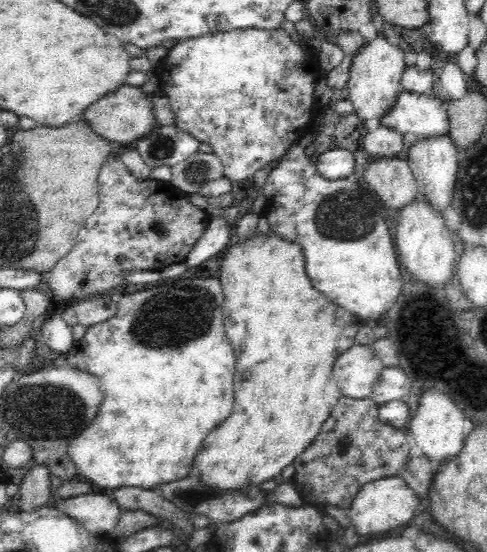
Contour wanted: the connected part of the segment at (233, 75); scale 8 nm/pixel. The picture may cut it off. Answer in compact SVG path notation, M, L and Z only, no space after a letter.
M285 27L216 32L180 40L163 59L162 69L170 83L164 83L168 87L162 87L162 91L166 93L177 128L211 145L213 153L223 163L223 174L228 180L251 178L270 161L282 156L296 139L304 139L308 131L308 119L316 105L316 77L308 67L310 57L304 57L298 43L294 43L286 32Z

